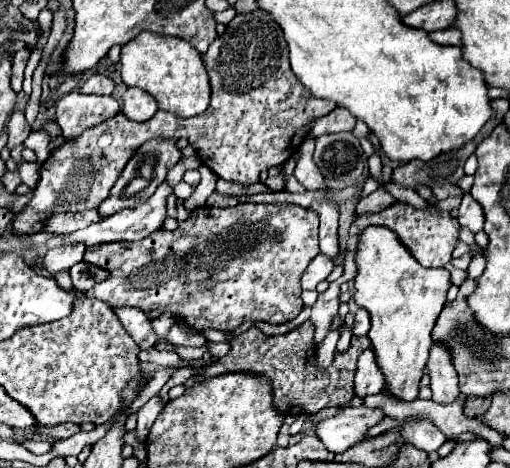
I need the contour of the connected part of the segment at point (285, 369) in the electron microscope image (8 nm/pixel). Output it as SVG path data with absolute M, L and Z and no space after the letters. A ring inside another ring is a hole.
M307 320L299 328L281 334L281 336L265 336L257 328L249 328L243 334L231 338L231 350L201 370L205 376L221 376L229 372L247 372L259 374L271 382L273 394L273 408L283 416L297 416L301 414L317 414L323 408L331 406L349 406L353 400L353 376L357 370L357 358L363 350L369 348L369 338L351 338L351 348L345 352L335 352L333 364L329 368L319 368L315 364L315 326Z

